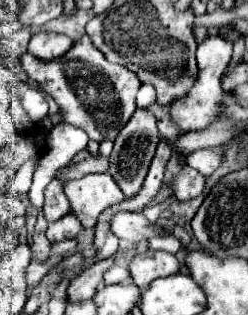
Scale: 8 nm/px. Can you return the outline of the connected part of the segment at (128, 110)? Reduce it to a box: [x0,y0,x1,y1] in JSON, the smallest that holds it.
[19,35,141,141]

